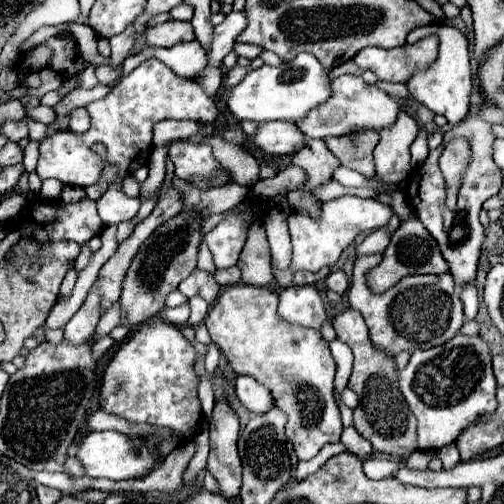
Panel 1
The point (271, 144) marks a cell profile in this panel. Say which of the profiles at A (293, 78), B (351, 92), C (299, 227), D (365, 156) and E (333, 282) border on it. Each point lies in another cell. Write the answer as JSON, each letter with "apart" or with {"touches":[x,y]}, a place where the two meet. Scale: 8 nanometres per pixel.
{"A":{"touches":[277,120]},"B":{"touches":[299,130]},"C":"apart","D":"apart","E":"apart"}

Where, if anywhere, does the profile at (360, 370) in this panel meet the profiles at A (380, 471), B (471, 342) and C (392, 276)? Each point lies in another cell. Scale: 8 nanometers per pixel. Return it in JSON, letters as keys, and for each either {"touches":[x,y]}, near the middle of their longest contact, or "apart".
{"A":{"touches":[387,455]},"B":{"touches":[409,408]},"C":"apart"}

